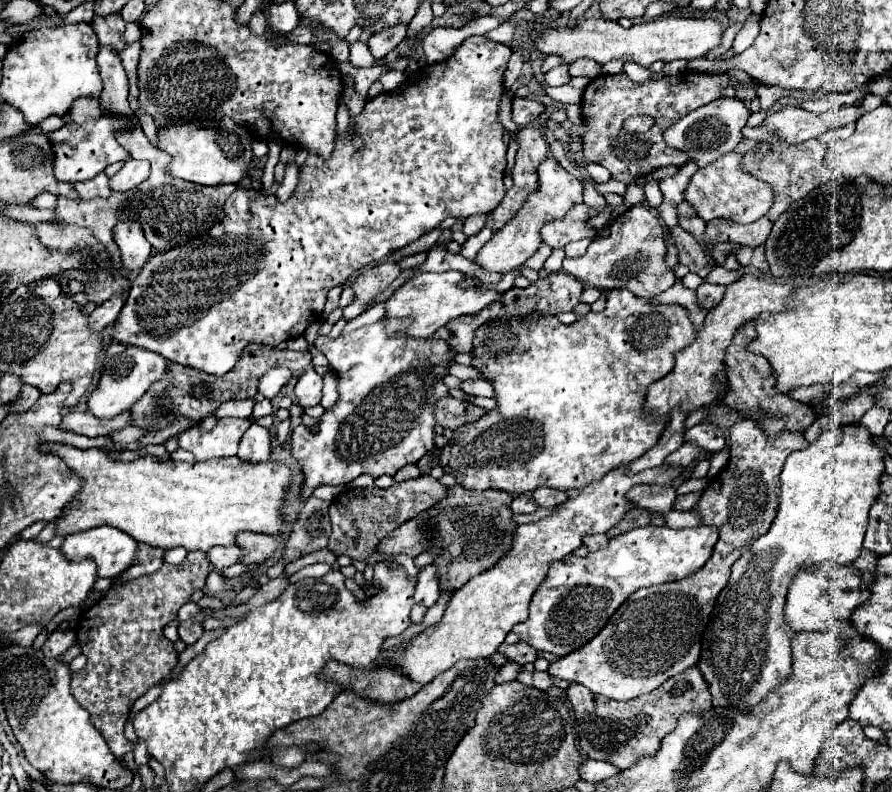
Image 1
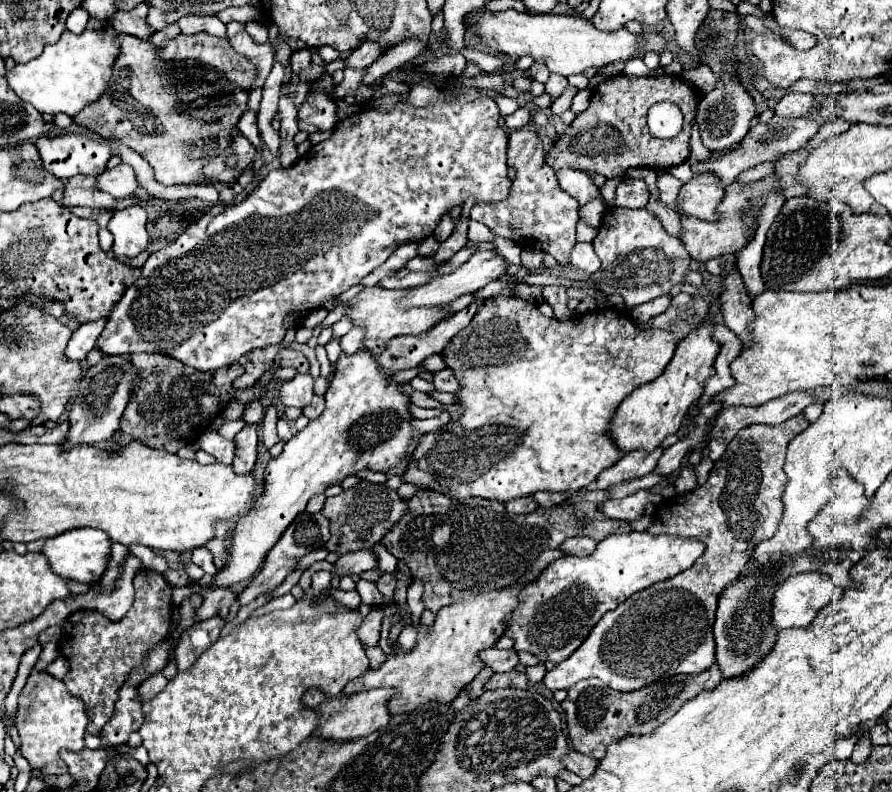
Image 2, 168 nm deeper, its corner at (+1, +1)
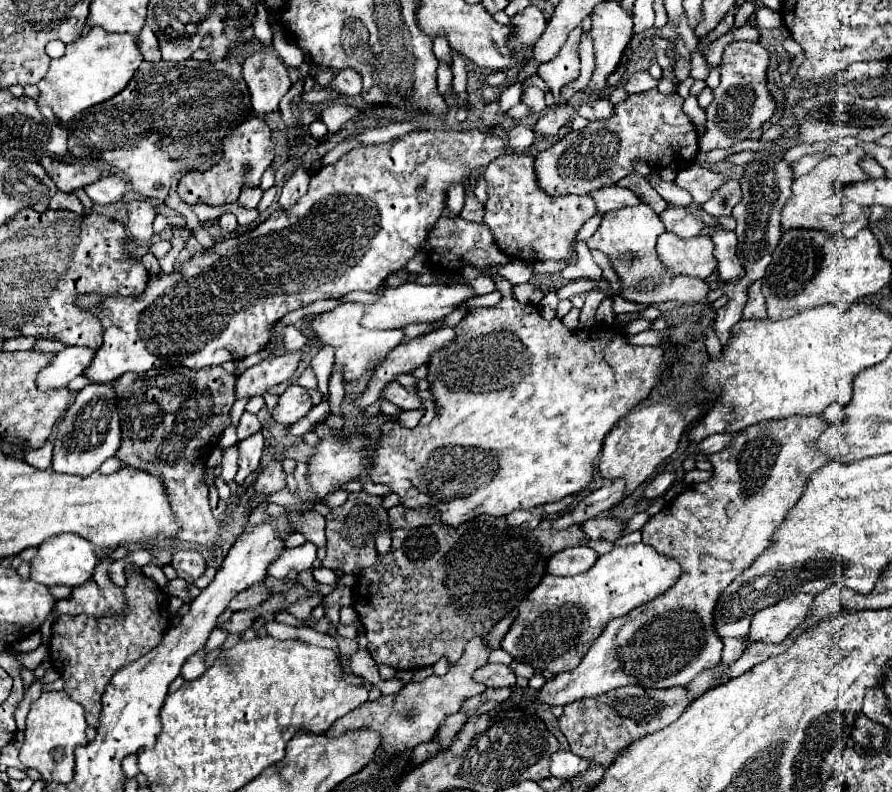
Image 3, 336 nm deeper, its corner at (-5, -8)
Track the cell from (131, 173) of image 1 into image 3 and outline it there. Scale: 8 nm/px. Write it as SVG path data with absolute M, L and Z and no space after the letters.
M122 175L102 177L96 183L84 187L84 191L96 205L116 205L124 199L128 191L128 181Z

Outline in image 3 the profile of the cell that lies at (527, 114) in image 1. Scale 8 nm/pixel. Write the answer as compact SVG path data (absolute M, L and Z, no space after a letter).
M514 125L508 131L508 145L514 151L526 151L534 143L534 131L524 125Z

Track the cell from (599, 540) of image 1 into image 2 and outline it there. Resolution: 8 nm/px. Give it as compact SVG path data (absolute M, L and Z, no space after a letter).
M566 538L558 548L568 556L588 556L596 548L596 542L592 538Z

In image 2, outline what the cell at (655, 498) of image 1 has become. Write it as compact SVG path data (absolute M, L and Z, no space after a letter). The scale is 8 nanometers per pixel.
M640 490L638 494L632 494L632 496L622 498L622 500L606 500L602 504L600 512L606 518L632 522L632 520L642 516L642 510L646 508L646 504L658 504L658 502L662 502L660 494L650 494L646 490Z

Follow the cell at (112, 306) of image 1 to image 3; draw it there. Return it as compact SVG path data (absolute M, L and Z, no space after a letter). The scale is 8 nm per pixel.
M66 347L60 353L56 353L54 361L38 375L38 387L40 389L52 389L52 387L66 387L74 377L84 373L84 369L90 365L94 357L94 349L88 347Z

